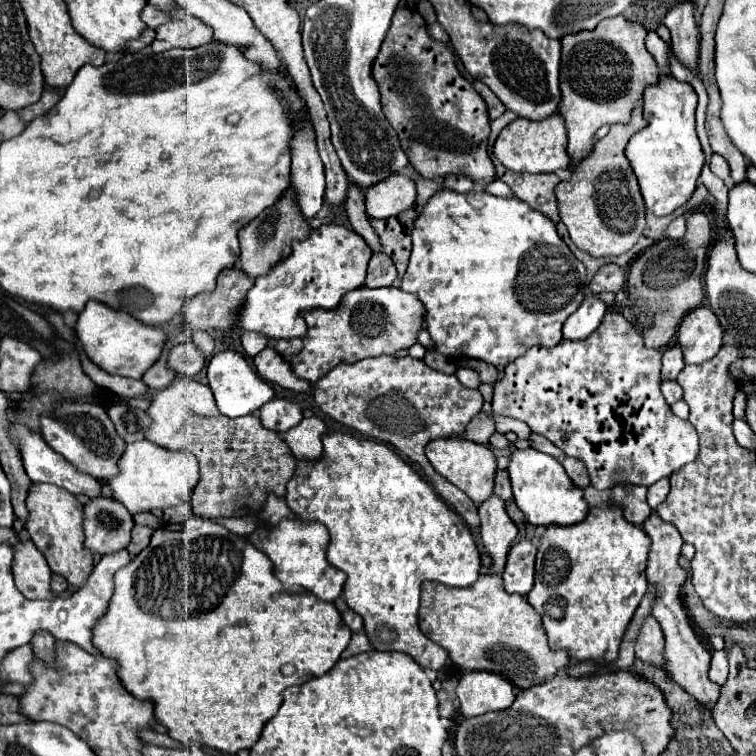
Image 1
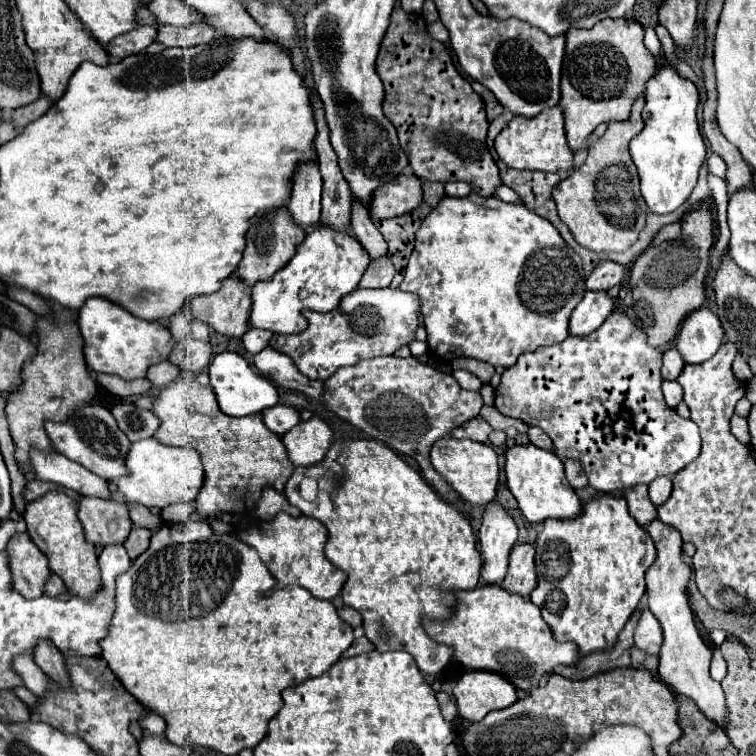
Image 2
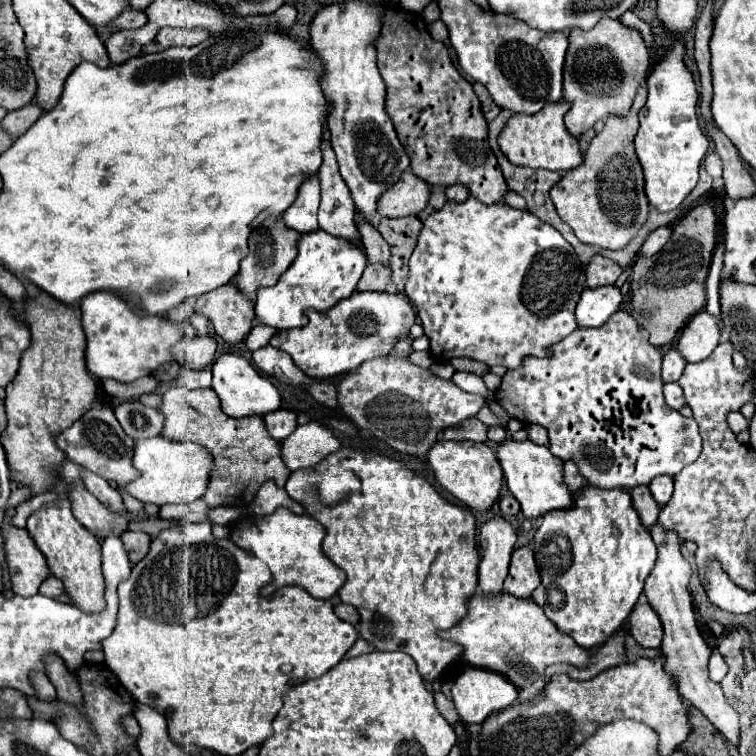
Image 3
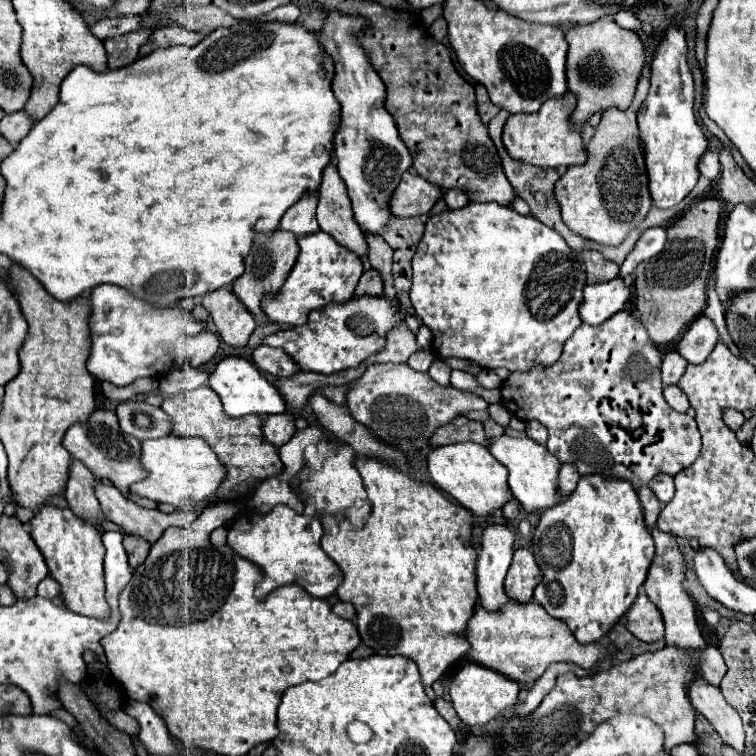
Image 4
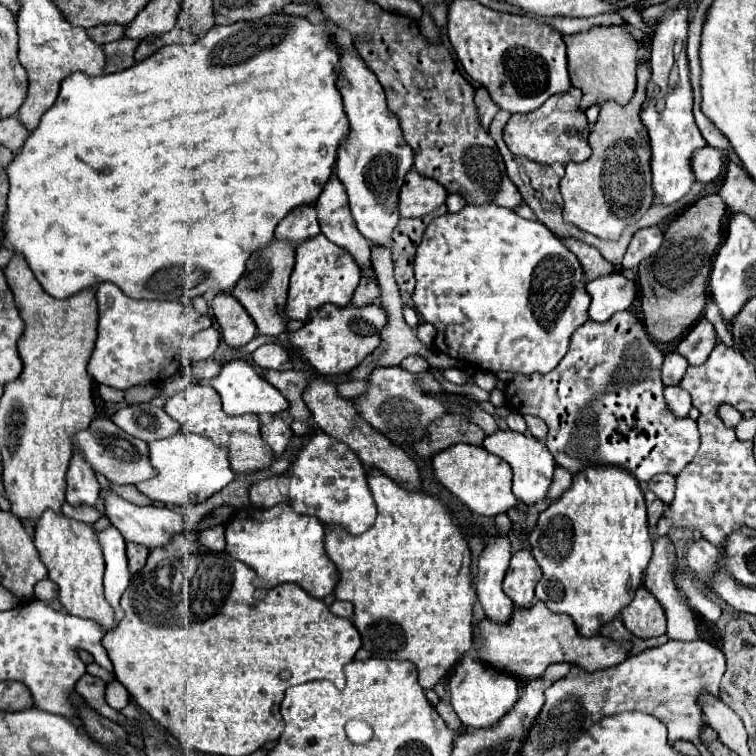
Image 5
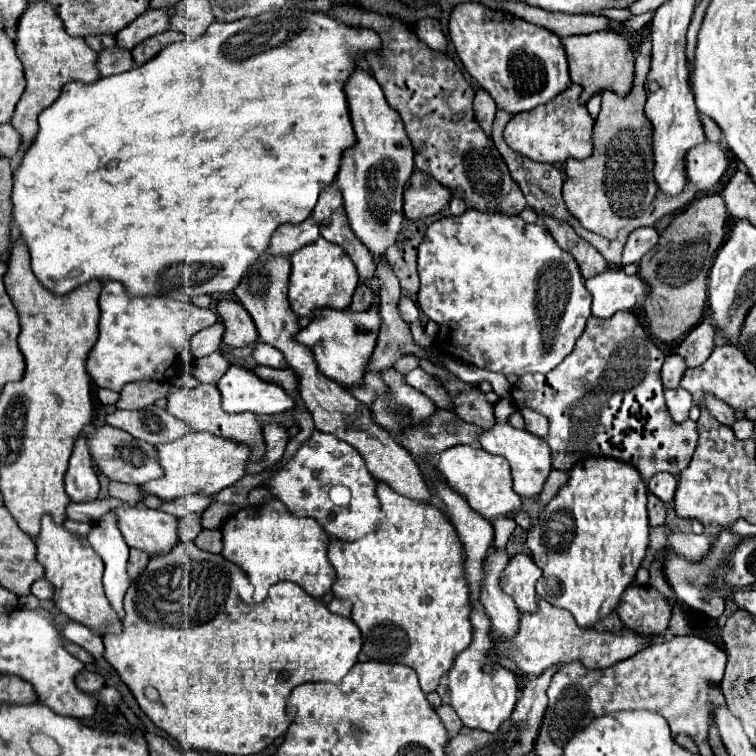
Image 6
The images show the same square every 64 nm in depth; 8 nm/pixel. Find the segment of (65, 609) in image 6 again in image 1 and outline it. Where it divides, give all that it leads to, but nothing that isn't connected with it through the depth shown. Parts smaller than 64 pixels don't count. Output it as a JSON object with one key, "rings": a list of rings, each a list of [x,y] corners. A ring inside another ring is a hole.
{"rings":[[[32,484],[28,498],[28,520],[24,528],[28,530],[36,548],[46,556],[50,570],[68,580],[70,586],[82,588],[88,576],[94,570],[94,556],[84,548],[84,530],[82,530],[82,506],[78,500],[64,488],[54,484]]]}

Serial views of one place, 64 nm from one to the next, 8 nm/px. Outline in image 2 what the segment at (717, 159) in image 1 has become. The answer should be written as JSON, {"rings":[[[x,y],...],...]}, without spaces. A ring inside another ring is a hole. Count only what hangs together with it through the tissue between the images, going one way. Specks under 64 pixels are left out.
{"rings":[[[710,154],[710,156],[708,156],[708,160],[706,160],[706,166],[708,166],[708,172],[710,172],[710,174],[720,176],[720,178],[724,178],[724,176],[726,176],[726,164],[724,164],[724,160],[722,160],[720,156]]]}

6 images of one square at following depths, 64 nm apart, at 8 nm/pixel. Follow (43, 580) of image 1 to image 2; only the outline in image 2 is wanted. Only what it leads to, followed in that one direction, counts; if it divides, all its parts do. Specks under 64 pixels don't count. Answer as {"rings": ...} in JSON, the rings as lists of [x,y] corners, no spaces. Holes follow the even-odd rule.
{"rings":[[[14,534],[8,542],[8,558],[12,572],[12,586],[24,598],[38,598],[44,594],[44,584],[50,578],[46,556],[30,540],[30,536]]]}

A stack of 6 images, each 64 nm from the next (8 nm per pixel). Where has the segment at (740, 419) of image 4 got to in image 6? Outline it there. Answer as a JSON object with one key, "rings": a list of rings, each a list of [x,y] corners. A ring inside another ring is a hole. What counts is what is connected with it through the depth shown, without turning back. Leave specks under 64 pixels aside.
{"rings":[[[706,394],[704,396],[704,406],[708,408],[708,412],[720,422],[720,424],[726,424],[726,426],[732,426],[734,424],[734,408],[728,406],[726,402],[714,398],[712,394]]]}

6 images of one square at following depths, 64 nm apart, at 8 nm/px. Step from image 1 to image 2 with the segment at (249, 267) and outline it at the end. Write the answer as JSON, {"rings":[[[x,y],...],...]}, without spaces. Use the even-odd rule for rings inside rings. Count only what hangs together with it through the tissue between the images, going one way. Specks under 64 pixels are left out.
{"rings":[[[286,208],[266,212],[248,230],[248,234],[246,234],[248,244],[246,244],[246,250],[244,250],[244,258],[240,260],[238,272],[234,276],[240,278],[250,288],[260,280],[272,280],[274,272],[280,270],[284,262],[290,262],[290,258],[296,254],[296,246],[304,240],[304,236],[306,236],[306,232],[298,224],[294,224],[294,220],[288,216]]]}

